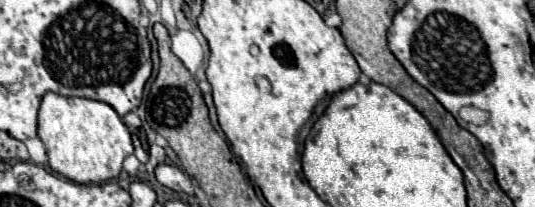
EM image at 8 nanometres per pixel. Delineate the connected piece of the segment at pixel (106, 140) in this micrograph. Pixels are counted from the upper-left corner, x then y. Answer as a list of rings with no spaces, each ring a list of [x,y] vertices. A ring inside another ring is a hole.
[[[53,92],[45,94],[41,100],[37,136],[45,144],[51,170],[79,184],[99,184],[117,178],[123,160],[135,150],[129,128],[109,104],[85,98],[65,98]]]

